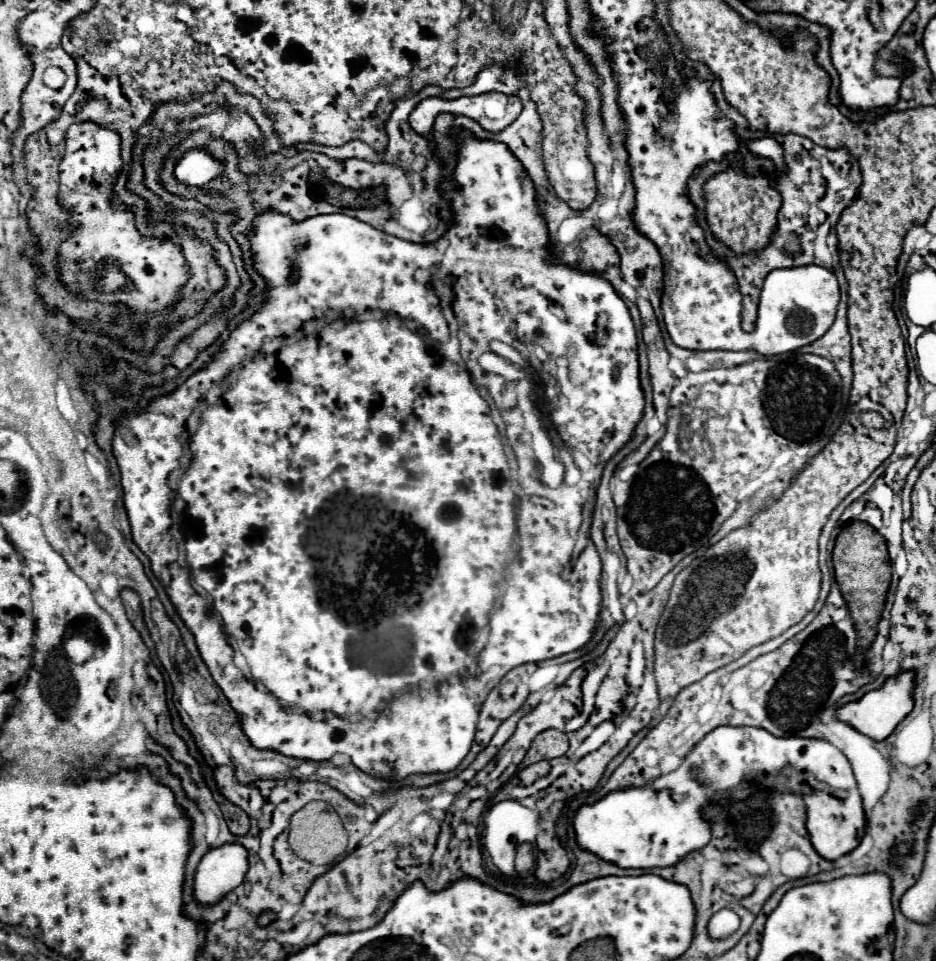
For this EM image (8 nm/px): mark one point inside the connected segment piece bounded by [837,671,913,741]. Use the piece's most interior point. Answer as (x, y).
(876, 714)

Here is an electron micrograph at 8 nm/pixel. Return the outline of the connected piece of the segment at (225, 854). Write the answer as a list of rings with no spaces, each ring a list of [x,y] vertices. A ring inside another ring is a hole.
[[[237,843],[211,849],[199,863],[193,879],[197,903],[219,903],[227,893],[241,885],[247,873],[247,851]]]

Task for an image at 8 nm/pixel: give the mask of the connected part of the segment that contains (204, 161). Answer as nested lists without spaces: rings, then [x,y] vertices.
[[[191,147],[189,151],[185,151],[183,157],[175,163],[175,171],[173,171],[173,175],[179,183],[183,183],[187,187],[199,187],[209,193],[215,193],[215,191],[211,191],[211,181],[217,177],[223,177],[223,173],[225,173],[225,161],[215,159],[211,153],[205,151],[205,147]]]

